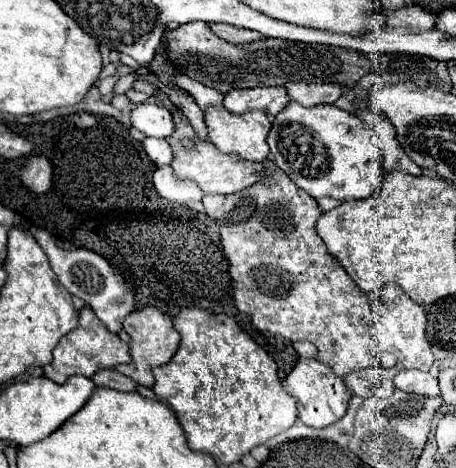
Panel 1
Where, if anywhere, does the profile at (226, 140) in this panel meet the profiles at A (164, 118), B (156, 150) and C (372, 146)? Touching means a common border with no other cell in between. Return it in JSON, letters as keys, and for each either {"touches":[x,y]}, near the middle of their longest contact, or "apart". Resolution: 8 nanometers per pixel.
{"A":"apart","B":"apart","C":{"touches":[266,139]}}

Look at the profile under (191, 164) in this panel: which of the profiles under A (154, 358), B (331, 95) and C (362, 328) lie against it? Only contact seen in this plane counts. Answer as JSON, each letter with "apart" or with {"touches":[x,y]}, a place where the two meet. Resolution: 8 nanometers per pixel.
{"A":"apart","B":"apart","C":{"touches":[243,188]}}

